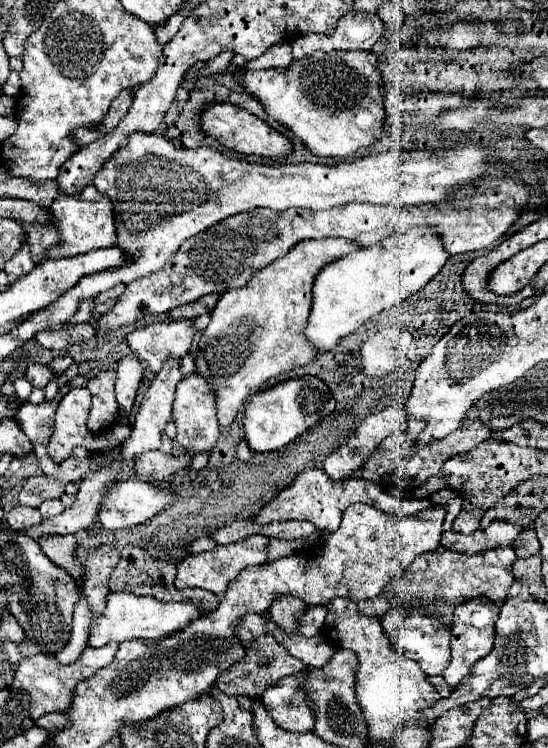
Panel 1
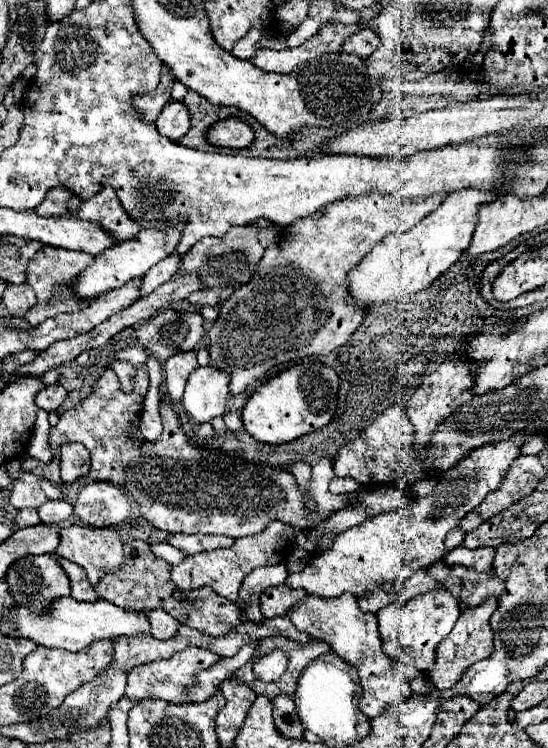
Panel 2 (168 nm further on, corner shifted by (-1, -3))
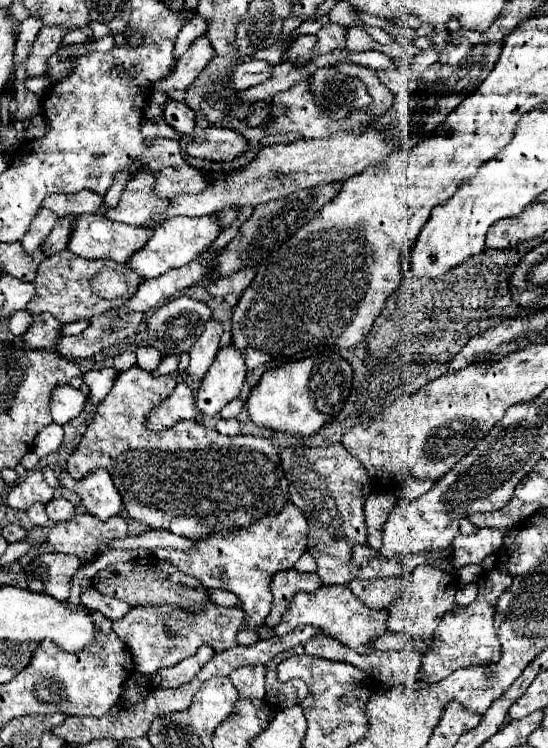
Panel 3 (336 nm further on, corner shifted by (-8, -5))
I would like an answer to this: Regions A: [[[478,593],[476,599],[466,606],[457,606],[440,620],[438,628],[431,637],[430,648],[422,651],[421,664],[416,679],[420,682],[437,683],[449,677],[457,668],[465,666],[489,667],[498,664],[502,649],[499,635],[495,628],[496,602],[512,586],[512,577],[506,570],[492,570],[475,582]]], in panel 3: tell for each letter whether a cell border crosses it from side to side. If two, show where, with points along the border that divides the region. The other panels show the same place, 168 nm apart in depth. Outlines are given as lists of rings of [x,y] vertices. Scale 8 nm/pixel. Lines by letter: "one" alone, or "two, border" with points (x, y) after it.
A: one

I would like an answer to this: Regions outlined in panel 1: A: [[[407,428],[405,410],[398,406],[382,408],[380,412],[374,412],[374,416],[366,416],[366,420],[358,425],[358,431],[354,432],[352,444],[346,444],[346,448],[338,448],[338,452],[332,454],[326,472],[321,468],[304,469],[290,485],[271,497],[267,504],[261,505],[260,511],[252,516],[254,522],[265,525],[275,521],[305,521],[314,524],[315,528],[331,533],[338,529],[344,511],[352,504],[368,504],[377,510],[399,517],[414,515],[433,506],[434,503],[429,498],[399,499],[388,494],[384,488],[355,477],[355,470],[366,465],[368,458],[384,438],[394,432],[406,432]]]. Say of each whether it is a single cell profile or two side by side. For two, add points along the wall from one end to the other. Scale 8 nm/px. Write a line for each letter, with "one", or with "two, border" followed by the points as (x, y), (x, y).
A: two, border (326, 472), (325, 474), (331, 481), (341, 481), (352, 476), (354, 477)

